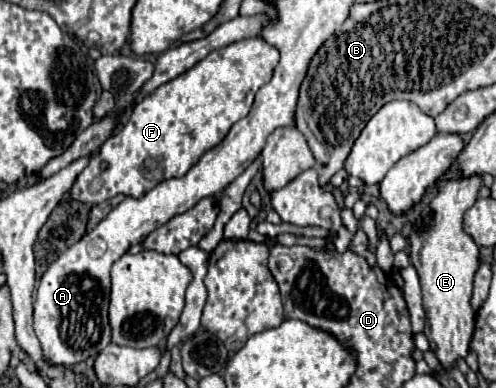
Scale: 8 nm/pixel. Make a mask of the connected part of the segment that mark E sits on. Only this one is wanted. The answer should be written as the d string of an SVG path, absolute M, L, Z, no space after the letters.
M458 178L446 182L446 186L442 186L430 200L428 208L420 212L408 236L410 262L416 268L422 286L422 306L426 312L424 336L444 370L452 370L460 358L468 356L468 346L474 334L474 308L470 298L472 280L480 260L478 246L462 228L462 216L476 202L480 184L480 178Z

